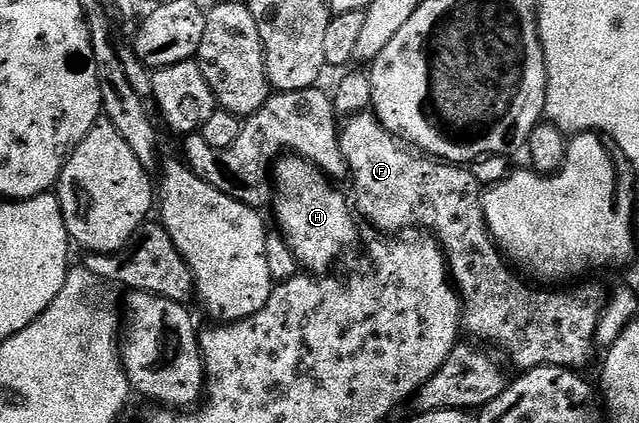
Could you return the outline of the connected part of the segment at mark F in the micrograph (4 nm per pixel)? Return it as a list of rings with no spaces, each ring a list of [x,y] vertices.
[[[364,111],[362,113],[355,113],[352,117],[346,118],[342,122],[339,130],[339,146],[341,147],[341,155],[347,164],[347,171],[349,174],[349,181],[355,184],[355,197],[353,193],[353,205],[357,210],[360,218],[367,217],[367,221],[375,229],[380,229],[380,234],[383,235],[399,235],[407,229],[410,225],[420,225],[420,230],[426,231],[428,234],[434,236],[435,240],[439,242],[449,266],[449,276],[458,292],[461,294],[461,325],[464,330],[467,329],[476,337],[474,340],[488,341],[491,345],[496,345],[513,364],[516,365],[516,370],[526,371],[529,369],[536,369],[542,365],[562,365],[564,367],[579,367],[575,365],[583,365],[587,361],[587,356],[591,353],[591,336],[594,338],[599,330],[599,319],[603,315],[605,308],[605,293],[603,297],[603,289],[599,285],[583,285],[580,289],[567,289],[564,293],[550,293],[550,288],[539,287],[543,289],[530,289],[525,282],[522,281],[522,276],[514,277],[511,274],[512,266],[505,260],[504,254],[501,252],[498,245],[491,240],[490,233],[487,232],[487,220],[483,215],[483,198],[481,196],[481,188],[479,189],[479,181],[470,173],[470,168],[464,167],[459,163],[448,163],[438,159],[432,159],[422,152],[416,151],[414,148],[408,147],[395,134],[389,133],[387,128],[380,123],[378,117],[374,112]]]

